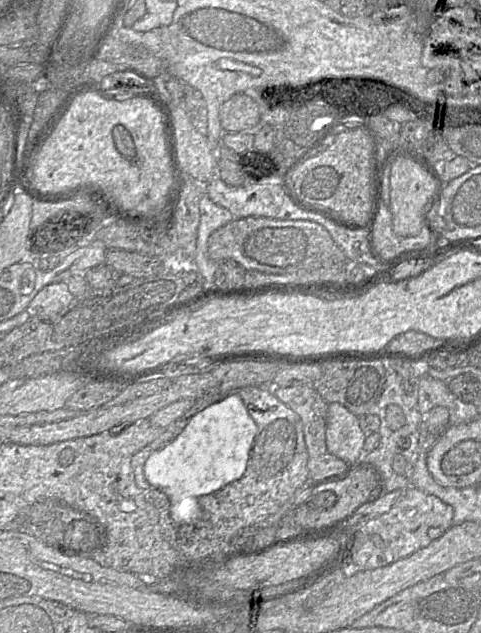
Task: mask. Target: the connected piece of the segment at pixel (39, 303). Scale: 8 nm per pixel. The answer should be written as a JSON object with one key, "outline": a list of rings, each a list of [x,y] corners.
{"outline":[[[66,282],[48,284],[35,295],[26,311],[30,317],[49,319],[64,311],[72,299]]]}

